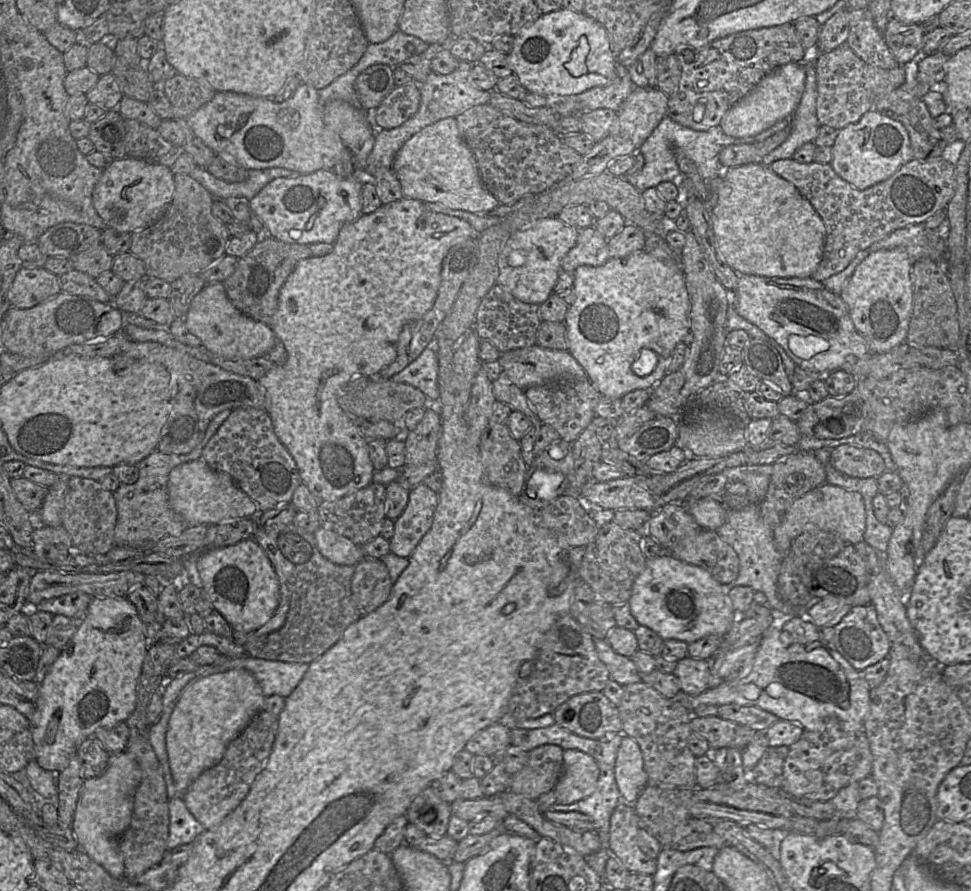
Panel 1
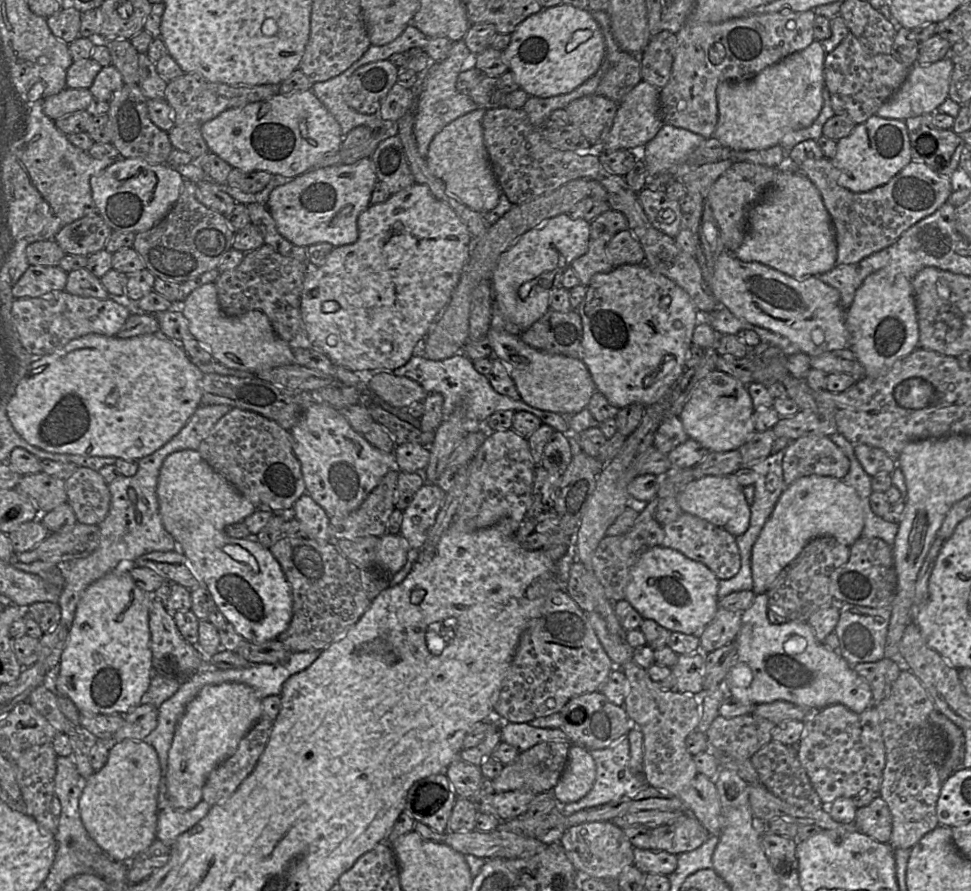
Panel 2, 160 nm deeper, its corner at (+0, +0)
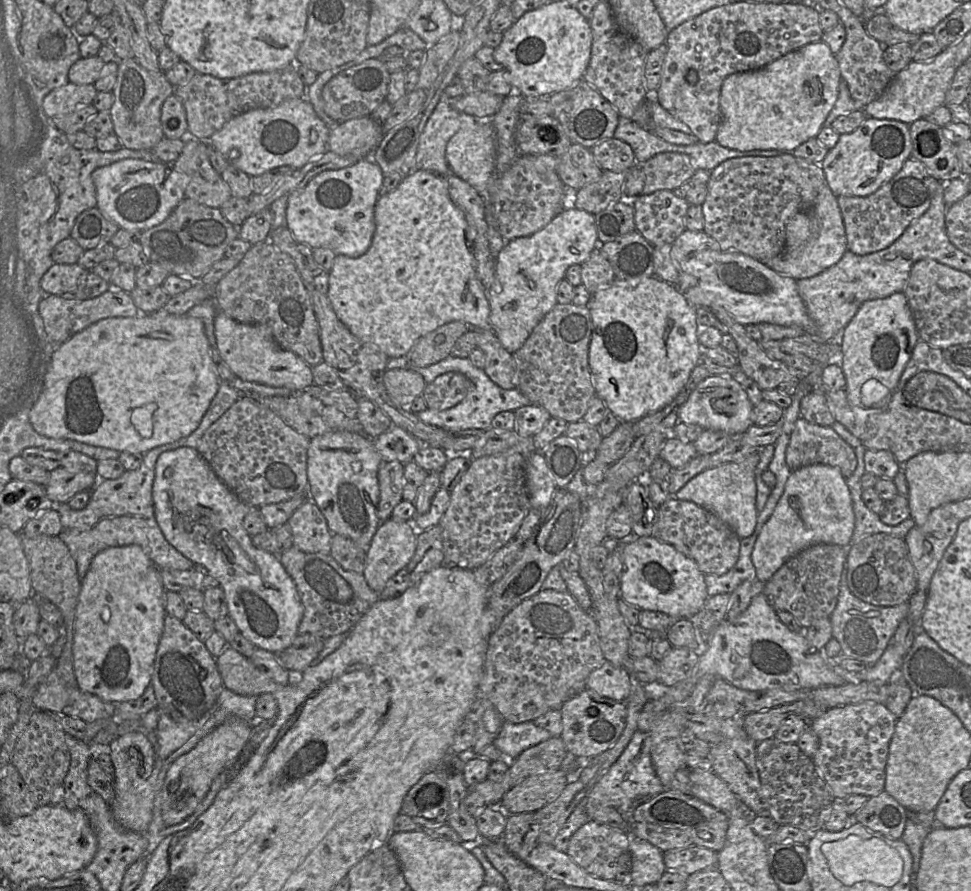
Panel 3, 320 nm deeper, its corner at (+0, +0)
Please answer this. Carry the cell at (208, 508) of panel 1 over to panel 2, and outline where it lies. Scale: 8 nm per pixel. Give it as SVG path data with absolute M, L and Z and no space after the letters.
M182 450L174 452L165 458L158 477L157 498L160 516L165 529L176 540L178 549L189 559L195 572L201 579L203 586L211 593L215 604L217 605L217 609L224 615L226 620L233 625L236 632L239 633L246 641L252 643L264 643L266 641L277 640L279 635L288 629L293 616L293 598L291 587L286 580L281 566L270 550L264 547L255 538L233 538L228 536L225 532L226 526L242 522L246 517L251 515L256 510L254 505L221 474L211 468L201 457L198 450Z

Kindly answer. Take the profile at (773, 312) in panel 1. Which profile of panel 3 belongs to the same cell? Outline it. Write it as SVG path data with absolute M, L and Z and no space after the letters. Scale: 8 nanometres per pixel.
M685 229L672 244L672 258L679 271L678 290L694 308L721 307L743 326L770 323L799 327L816 338L816 325L807 313L795 279L738 251L722 250L704 231Z

